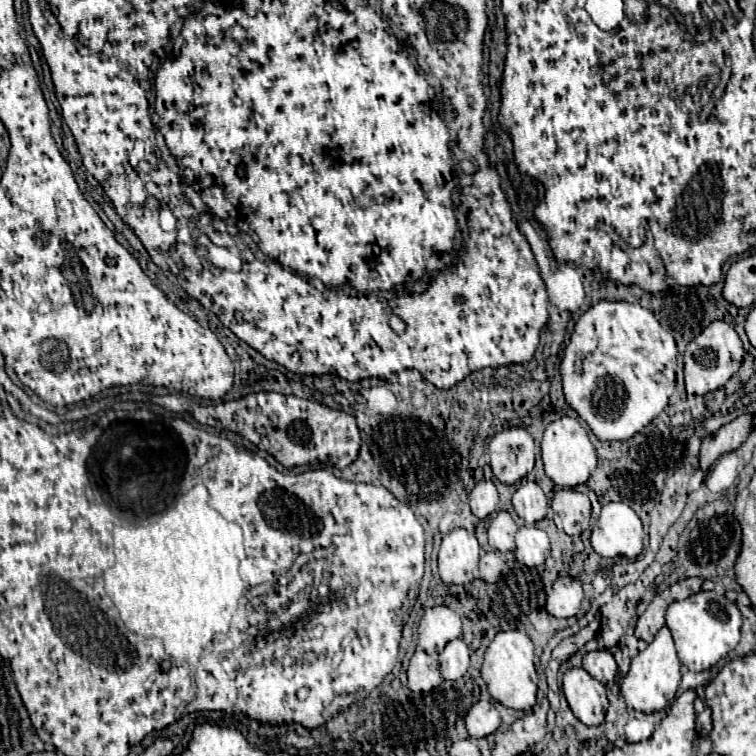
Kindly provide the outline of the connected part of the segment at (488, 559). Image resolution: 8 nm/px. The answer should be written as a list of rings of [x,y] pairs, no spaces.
[[[489,551],[489,553],[483,553],[483,555],[481,555],[479,571],[481,571],[481,579],[483,579],[483,581],[487,581],[487,583],[497,583],[503,567],[505,567],[505,561],[503,561],[495,551]]]

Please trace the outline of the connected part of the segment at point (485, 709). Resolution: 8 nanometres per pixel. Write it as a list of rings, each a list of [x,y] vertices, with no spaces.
[[[479,701],[469,709],[469,713],[465,717],[465,725],[473,739],[481,739],[481,737],[487,737],[497,731],[497,727],[501,725],[501,717],[499,717],[497,709],[493,707],[493,703]]]

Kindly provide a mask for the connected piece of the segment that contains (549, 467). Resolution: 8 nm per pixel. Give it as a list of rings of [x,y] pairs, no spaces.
[[[561,417],[547,425],[541,439],[541,457],[543,457],[547,477],[559,487],[577,487],[585,483],[597,465],[595,447],[591,445],[589,435],[581,427],[581,423],[573,417]]]

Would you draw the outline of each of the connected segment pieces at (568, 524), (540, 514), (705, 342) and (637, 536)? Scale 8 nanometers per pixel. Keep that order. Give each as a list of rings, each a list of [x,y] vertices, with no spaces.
[[[561,489],[553,497],[553,519],[557,529],[567,535],[581,535],[589,527],[591,501],[575,489]]]
[[[525,481],[513,495],[513,507],[525,523],[537,523],[547,515],[549,501],[535,481]]]
[[[713,321],[707,329],[703,329],[703,333],[699,337],[695,337],[685,353],[685,385],[687,385],[687,395],[689,397],[699,397],[705,393],[713,393],[717,389],[721,389],[741,367],[743,361],[743,345],[739,335],[735,333],[733,325],[725,323],[725,321]]]
[[[623,501],[609,502],[593,527],[591,545],[601,557],[637,557],[643,551],[643,525]]]

